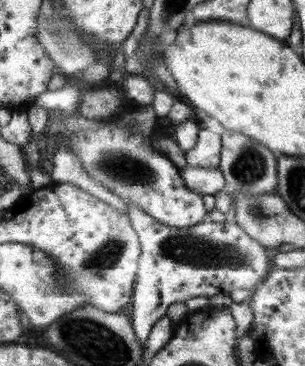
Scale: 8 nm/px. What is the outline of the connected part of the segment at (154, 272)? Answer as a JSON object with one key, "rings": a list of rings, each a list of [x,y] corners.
{"rings":[[[126,202],[128,216],[137,232],[141,245],[141,254],[138,262],[138,271],[135,275],[135,283],[132,295],[132,328],[136,333],[138,342],[142,348],[147,347],[147,340],[154,323],[167,314],[167,309],[174,302],[184,302],[196,296],[212,297],[217,294],[229,295],[232,290],[244,288],[255,290],[256,285],[266,278],[272,270],[271,251],[261,246],[246,235],[246,232],[237,225],[232,217],[226,217],[222,222],[214,222],[208,219],[193,227],[174,228],[158,222],[153,216],[146,214],[139,206]]]}

